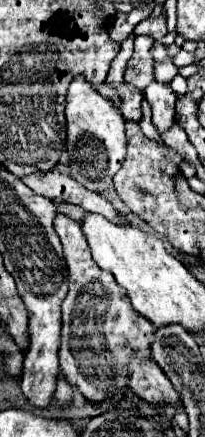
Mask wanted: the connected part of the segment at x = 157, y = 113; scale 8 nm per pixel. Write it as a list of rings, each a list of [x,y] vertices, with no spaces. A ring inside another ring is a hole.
[[[151,80],[151,84],[145,88],[145,100],[153,108],[153,124],[157,130],[165,130],[167,126],[171,126],[175,116],[175,98],[175,92],[165,82]]]

